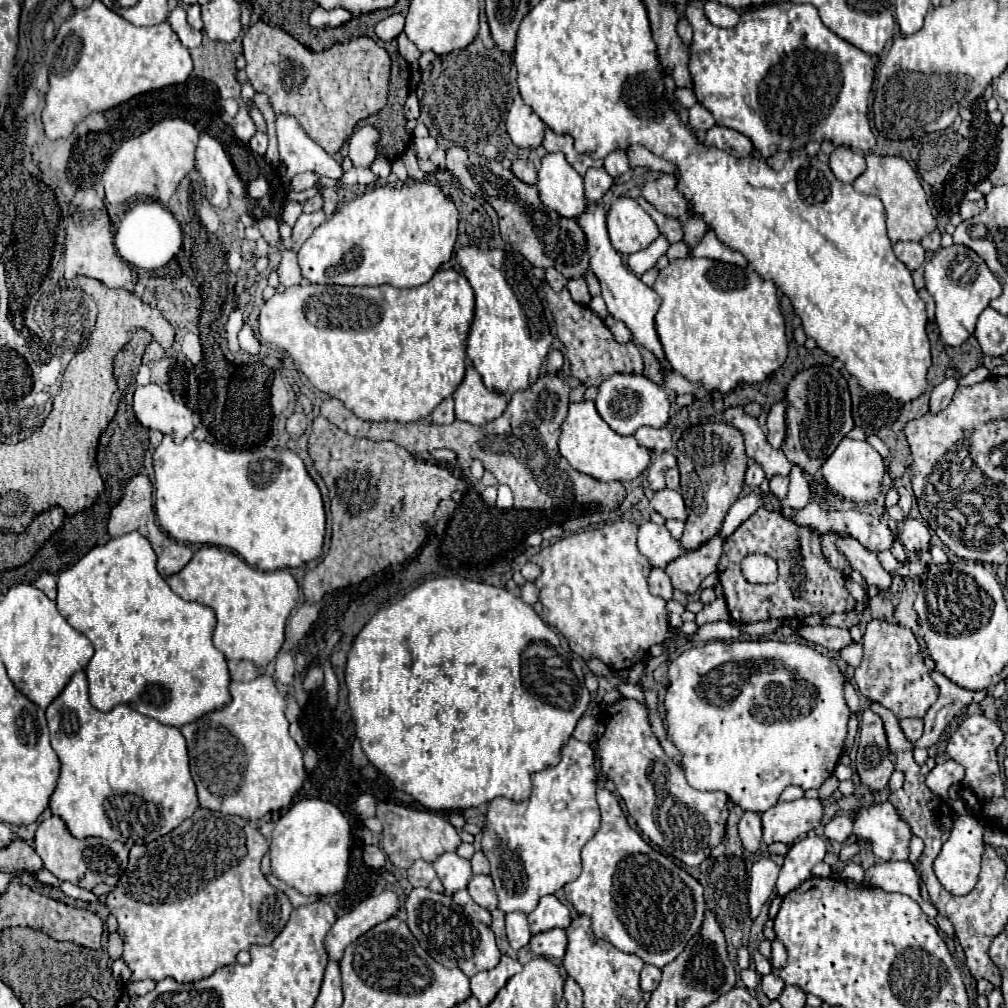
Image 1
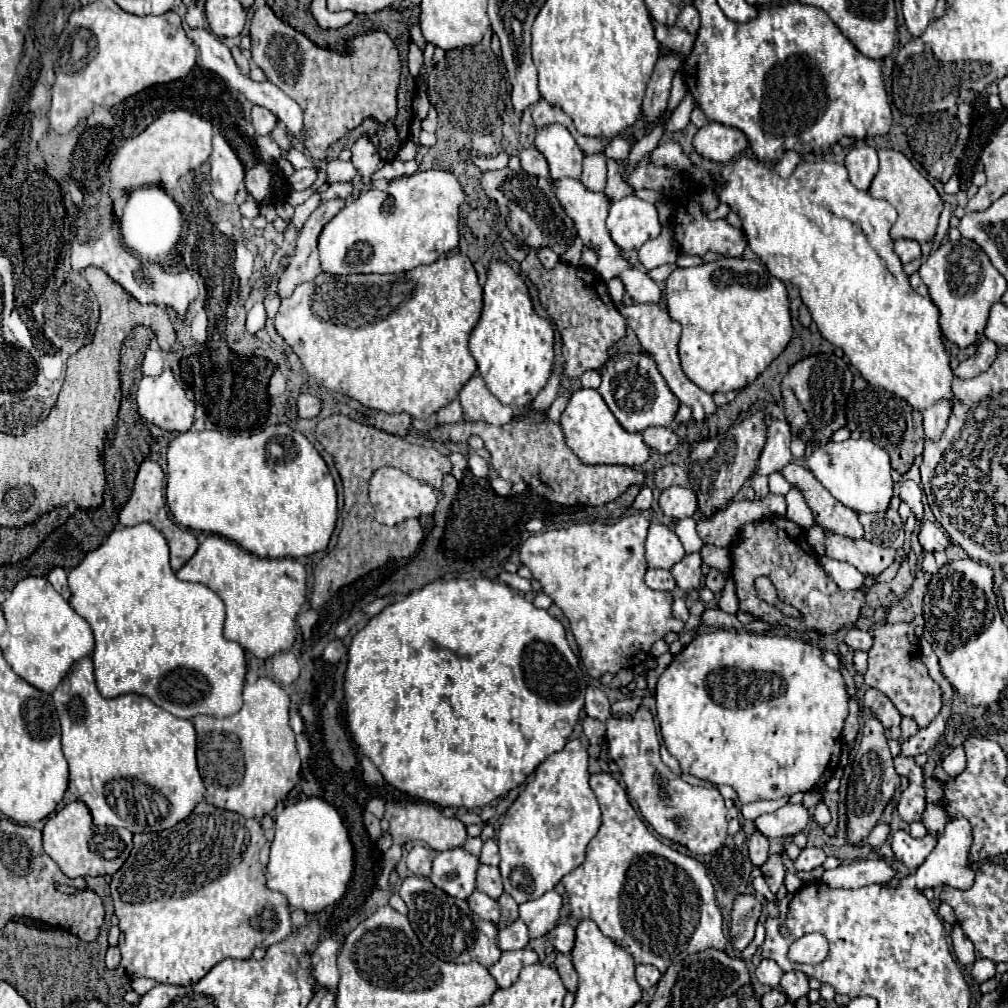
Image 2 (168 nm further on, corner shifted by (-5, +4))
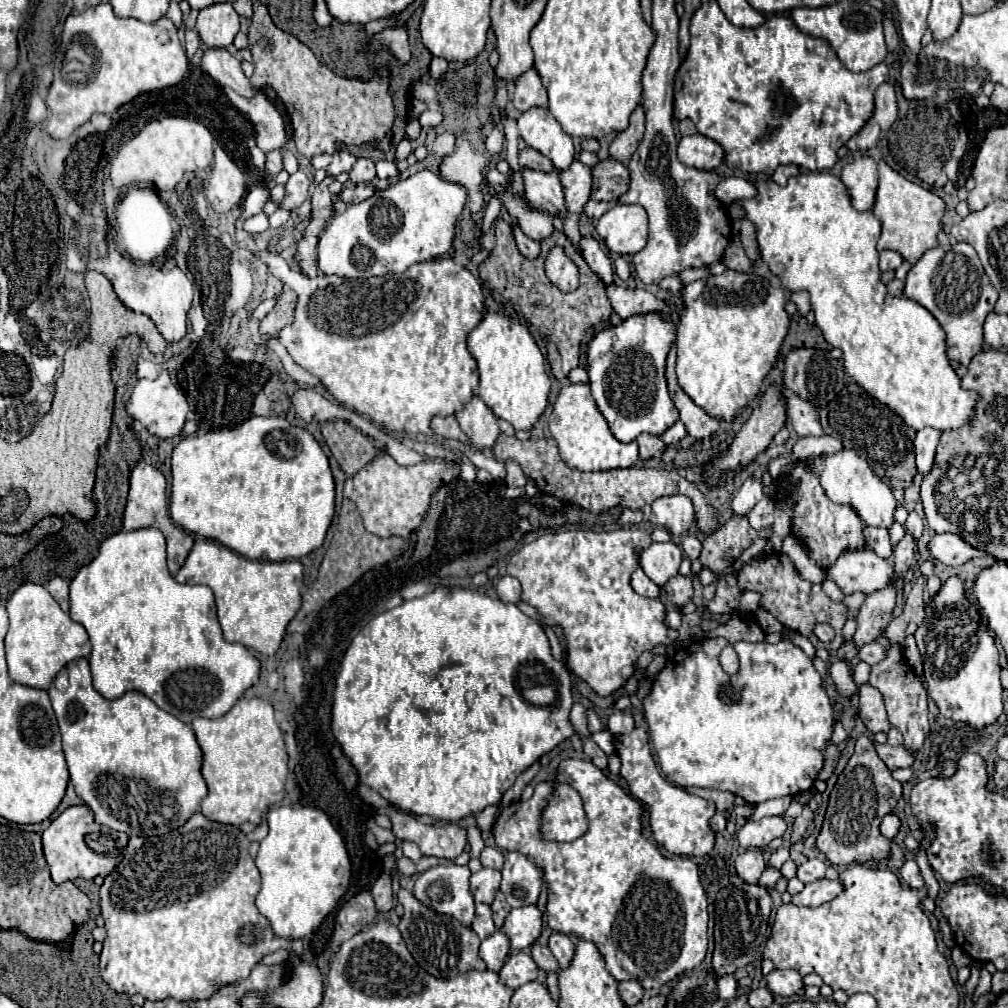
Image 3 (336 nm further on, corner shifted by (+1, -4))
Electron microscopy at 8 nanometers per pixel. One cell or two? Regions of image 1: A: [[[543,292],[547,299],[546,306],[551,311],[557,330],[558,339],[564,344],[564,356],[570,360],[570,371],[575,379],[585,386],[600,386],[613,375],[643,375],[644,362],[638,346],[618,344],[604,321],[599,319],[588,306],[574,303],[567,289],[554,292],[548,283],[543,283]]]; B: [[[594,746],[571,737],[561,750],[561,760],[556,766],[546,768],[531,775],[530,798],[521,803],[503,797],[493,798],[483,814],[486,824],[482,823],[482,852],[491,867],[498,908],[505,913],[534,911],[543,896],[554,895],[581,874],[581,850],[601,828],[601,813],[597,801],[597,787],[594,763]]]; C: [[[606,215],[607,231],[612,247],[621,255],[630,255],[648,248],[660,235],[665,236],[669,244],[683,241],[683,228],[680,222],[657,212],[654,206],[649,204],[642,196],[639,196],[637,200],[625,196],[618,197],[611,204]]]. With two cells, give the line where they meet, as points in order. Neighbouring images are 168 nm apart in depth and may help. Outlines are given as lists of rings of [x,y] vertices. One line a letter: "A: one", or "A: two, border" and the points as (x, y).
A: one
B: one
C: two, border (637, 200), (637, 203), (655, 223), (660, 234)

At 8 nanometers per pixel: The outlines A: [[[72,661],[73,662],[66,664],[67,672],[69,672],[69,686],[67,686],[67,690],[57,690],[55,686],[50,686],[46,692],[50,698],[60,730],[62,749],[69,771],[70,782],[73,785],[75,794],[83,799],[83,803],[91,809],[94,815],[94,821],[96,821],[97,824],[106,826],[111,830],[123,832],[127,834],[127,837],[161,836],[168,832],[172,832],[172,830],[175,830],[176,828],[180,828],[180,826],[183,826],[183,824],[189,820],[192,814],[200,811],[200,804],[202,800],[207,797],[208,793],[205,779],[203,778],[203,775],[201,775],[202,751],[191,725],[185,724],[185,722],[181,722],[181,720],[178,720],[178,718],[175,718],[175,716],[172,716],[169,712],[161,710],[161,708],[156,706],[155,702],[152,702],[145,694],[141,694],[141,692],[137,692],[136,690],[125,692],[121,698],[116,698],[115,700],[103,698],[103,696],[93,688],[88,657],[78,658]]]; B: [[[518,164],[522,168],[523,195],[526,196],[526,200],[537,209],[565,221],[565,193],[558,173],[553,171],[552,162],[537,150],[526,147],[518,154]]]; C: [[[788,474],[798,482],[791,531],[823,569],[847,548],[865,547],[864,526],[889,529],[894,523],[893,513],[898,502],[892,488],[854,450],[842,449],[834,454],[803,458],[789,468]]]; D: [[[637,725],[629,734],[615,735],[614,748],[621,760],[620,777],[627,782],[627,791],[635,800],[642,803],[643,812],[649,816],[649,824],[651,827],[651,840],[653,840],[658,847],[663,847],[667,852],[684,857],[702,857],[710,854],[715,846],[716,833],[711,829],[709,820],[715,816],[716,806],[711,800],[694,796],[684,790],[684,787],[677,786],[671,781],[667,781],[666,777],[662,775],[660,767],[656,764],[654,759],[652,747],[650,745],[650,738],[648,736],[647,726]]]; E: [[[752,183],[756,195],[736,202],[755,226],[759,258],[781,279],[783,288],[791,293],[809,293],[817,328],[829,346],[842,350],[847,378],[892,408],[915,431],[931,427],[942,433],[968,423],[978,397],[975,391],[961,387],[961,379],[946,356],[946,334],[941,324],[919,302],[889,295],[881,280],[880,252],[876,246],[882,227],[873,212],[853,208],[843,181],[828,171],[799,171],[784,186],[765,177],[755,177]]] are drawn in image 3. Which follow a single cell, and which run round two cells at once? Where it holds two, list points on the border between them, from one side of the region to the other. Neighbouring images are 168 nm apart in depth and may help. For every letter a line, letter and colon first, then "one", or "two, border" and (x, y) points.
A: one
B: two, border (522, 169), (531, 168), (545, 172), (552, 171)
C: two, border (799, 461), (818, 480), (824, 493), (835, 504), (848, 505), (864, 525)
D: one
E: one

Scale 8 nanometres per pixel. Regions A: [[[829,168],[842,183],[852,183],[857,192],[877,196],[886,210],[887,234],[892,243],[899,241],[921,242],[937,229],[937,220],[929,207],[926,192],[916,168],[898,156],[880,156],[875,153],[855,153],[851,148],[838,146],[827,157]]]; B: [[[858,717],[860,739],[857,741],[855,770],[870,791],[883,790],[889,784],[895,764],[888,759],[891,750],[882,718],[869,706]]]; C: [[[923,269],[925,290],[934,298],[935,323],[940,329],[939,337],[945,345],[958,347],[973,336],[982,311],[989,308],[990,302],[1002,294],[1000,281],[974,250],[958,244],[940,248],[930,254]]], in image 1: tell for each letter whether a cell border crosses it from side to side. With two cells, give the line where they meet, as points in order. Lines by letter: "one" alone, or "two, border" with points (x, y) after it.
A: two, border (865, 154), (865, 168), (853, 180), (853, 183)
B: one
C: one

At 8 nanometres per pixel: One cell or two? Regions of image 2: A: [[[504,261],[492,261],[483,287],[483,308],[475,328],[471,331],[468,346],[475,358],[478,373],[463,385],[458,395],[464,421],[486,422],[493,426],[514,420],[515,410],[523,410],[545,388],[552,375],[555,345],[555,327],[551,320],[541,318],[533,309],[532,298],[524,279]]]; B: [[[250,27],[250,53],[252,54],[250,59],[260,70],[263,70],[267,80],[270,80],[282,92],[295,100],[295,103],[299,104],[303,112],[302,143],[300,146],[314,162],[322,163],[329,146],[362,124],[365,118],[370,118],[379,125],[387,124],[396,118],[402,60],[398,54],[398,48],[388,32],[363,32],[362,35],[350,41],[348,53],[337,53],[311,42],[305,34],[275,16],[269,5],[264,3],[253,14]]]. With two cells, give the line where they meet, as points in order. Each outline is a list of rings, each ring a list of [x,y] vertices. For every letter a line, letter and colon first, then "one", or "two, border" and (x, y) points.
A: two, border (477, 373), (484, 381), (486, 387), (502, 403), (509, 405), (514, 410)
B: one

